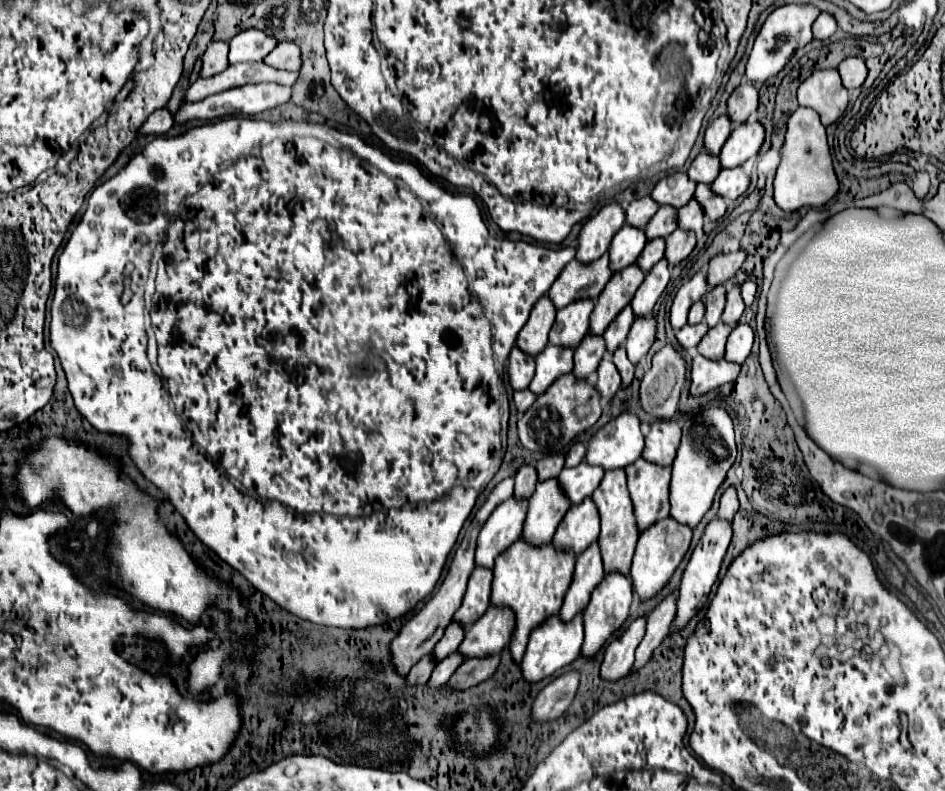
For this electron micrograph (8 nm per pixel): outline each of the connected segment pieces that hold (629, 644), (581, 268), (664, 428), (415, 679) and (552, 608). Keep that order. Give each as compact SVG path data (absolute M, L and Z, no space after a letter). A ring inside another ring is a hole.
M637 618L623 634L621 638L615 638L607 650L605 650L605 660L601 664L601 678L615 682L621 680L623 676L629 674L633 662L635 662L635 650L645 634L645 620L647 618Z
M607 254L595 260L593 264L581 264L577 260L571 260L567 268L561 272L561 276L553 282L549 290L549 300L557 310L581 298L595 300L609 282L609 278L611 270Z
M657 420L651 426L651 432L645 440L643 458L659 464L659 466L671 466L673 458L677 454L681 440L681 424L675 420Z
M427 654L423 660L419 660L419 662L411 668L411 670L409 670L409 674L405 676L407 686L421 686L421 684L427 684L427 680L429 680L429 676L431 676L433 668L435 668L433 656L429 656L429 654Z
M517 540L507 552L503 552L495 560L491 606L501 606L501 608L509 608L511 612L515 612L515 630L509 642L509 652L515 664L521 664L529 634L559 612L563 604L563 596L571 584L573 568L575 568L573 554L569 556L569 554L557 552L553 544L533 548L525 544L523 540Z

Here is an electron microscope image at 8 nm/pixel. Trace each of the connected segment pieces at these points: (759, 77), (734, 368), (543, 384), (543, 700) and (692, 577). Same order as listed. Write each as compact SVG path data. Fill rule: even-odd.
M787 4L787 6L779 6L777 10L773 10L769 14L769 18L765 20L759 36L755 38L755 46L753 46L751 58L747 62L745 78L749 82L753 82L753 84L763 84L767 78L771 78L779 70L783 70L783 66L793 56L793 52L797 48L803 48L805 44L809 44L813 40L813 36L811 36L811 24L815 22L817 14L819 14L819 10L815 6L811 6L811 4L807 4L807 6Z
M697 354L691 360L691 386L689 386L689 394L691 396L701 396L707 394L713 388L719 388L723 384L735 382L739 374L739 366L731 364L727 360L707 360L701 354Z
M547 346L541 354L535 356L535 376L529 384L529 390L535 396L541 396L559 376L569 374L573 370L573 348Z
M571 670L559 678L555 678L553 682L549 682L537 694L537 698L531 706L533 722L543 724L543 722L557 720L573 702L577 686L579 686L579 672L575 672L575 670Z
M715 518L705 528L699 544L695 546L693 556L691 556L691 560L689 560L685 572L683 572L681 584L677 588L677 614L675 614L673 622L671 622L671 630L669 630L671 636L675 636L677 632L681 632L689 624L689 620L705 606L705 602L707 602L707 598L711 594L711 588L713 588L713 584L717 580L717 574L721 570L721 562L725 558L725 552L729 548L729 542L731 542L731 524L725 522L725 520Z

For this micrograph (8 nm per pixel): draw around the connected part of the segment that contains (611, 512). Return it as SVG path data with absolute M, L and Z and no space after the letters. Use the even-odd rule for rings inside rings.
M621 468L613 470L613 472L607 472L591 498L593 498L593 502L599 510L599 518L601 518L599 548L601 548L601 556L603 556L605 574L617 572L617 574L629 576L631 558L633 558L633 552L635 552L639 530L637 530L637 524L635 524L635 516L633 516L633 504L631 504L629 492L627 492L625 472Z

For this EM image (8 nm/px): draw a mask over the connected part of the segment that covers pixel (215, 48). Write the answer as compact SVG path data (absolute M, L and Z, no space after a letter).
M211 42L209 48L203 54L203 64L201 64L201 78L211 78L219 72L223 72L229 62L227 62L227 52L229 52L229 44L227 42Z

